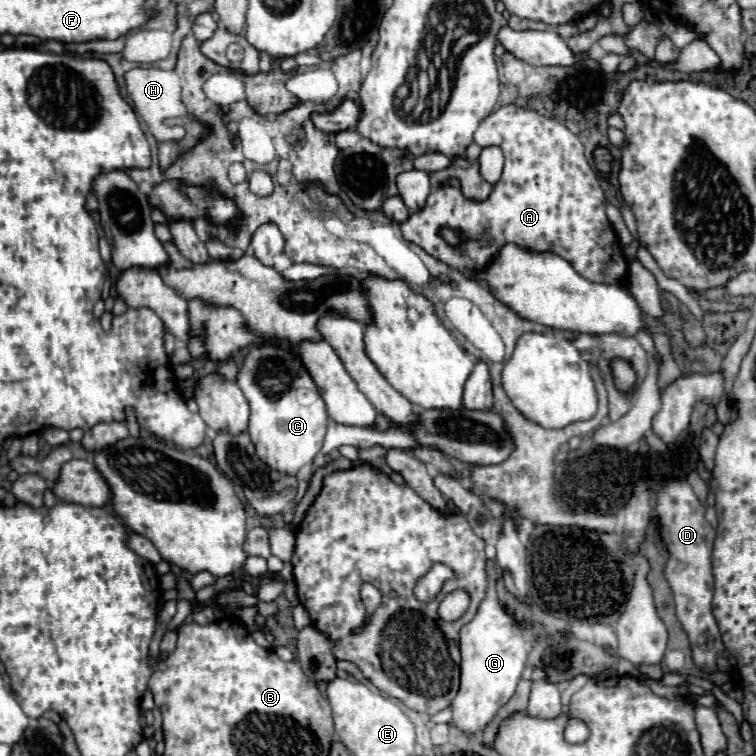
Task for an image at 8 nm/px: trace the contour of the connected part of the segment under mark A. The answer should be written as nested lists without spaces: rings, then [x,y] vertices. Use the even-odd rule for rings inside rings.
[[[502,106],[494,110],[474,132],[474,142],[478,146],[500,146],[504,152],[504,170],[502,178],[496,182],[494,192],[490,194],[488,200],[484,202],[470,202],[462,196],[454,196],[448,200],[448,184],[432,190],[428,196],[424,208],[420,212],[410,214],[406,222],[400,224],[402,236],[408,242],[418,244],[424,252],[430,256],[438,258],[440,262],[460,270],[460,272],[470,272],[470,270],[482,270],[492,258],[498,256],[498,250],[514,242],[522,248],[534,250],[534,252],[554,252],[560,258],[564,258],[572,268],[584,276],[586,280],[600,282],[600,284],[626,284],[626,260],[620,252],[616,252],[614,260],[614,234],[610,230],[610,222],[606,216],[606,196],[600,188],[600,182],[590,168],[582,142],[578,136],[574,136],[566,126],[558,124],[552,118],[540,116],[536,110],[526,110],[518,106]],[[442,226],[452,226],[460,228],[464,232],[464,238],[468,244],[460,244],[456,248],[448,246],[440,236],[438,230]]]

